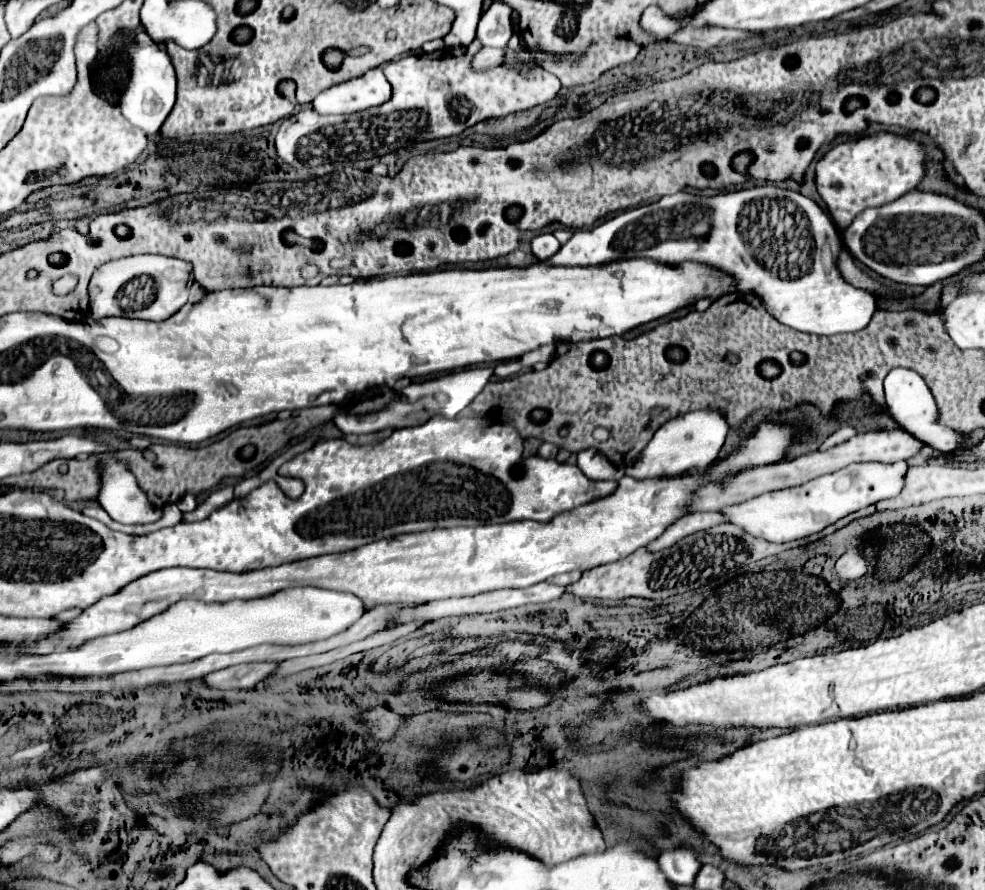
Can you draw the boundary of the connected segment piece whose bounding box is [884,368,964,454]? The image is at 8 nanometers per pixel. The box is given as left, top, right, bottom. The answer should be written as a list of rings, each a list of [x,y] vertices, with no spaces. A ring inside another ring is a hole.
[[[895,368],[889,372],[884,380],[885,399],[892,418],[908,430],[908,434],[924,440],[932,448],[940,450],[942,454],[950,454],[962,446],[962,432],[956,432],[954,428],[940,426],[938,420],[938,408],[936,402],[926,386],[926,382],[920,378],[920,374],[906,368]]]

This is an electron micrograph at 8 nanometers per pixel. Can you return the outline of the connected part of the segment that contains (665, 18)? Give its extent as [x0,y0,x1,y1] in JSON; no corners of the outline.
[640,6,682,42]

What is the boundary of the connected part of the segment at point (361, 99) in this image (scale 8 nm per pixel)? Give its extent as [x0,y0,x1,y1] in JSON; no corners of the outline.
[312,68,392,114]

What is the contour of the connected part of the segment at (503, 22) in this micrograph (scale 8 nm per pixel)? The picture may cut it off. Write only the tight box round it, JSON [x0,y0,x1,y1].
[476,2,512,48]

